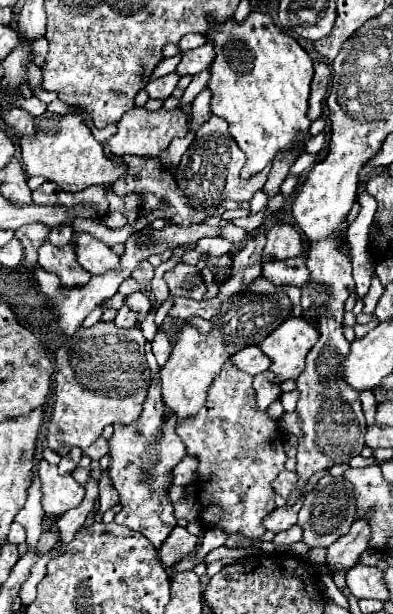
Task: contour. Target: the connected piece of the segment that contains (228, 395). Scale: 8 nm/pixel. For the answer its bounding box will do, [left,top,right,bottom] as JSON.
[177,359,285,539]

